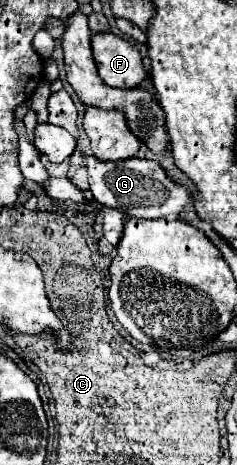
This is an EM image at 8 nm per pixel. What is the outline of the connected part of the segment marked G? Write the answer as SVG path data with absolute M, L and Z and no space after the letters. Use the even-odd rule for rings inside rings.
M87 158L89 190L93 198L107 208L121 210L133 218L177 218L177 214L191 200L189 190L171 182L165 170L153 160L129 158L127 162L99 162L97 158Z

